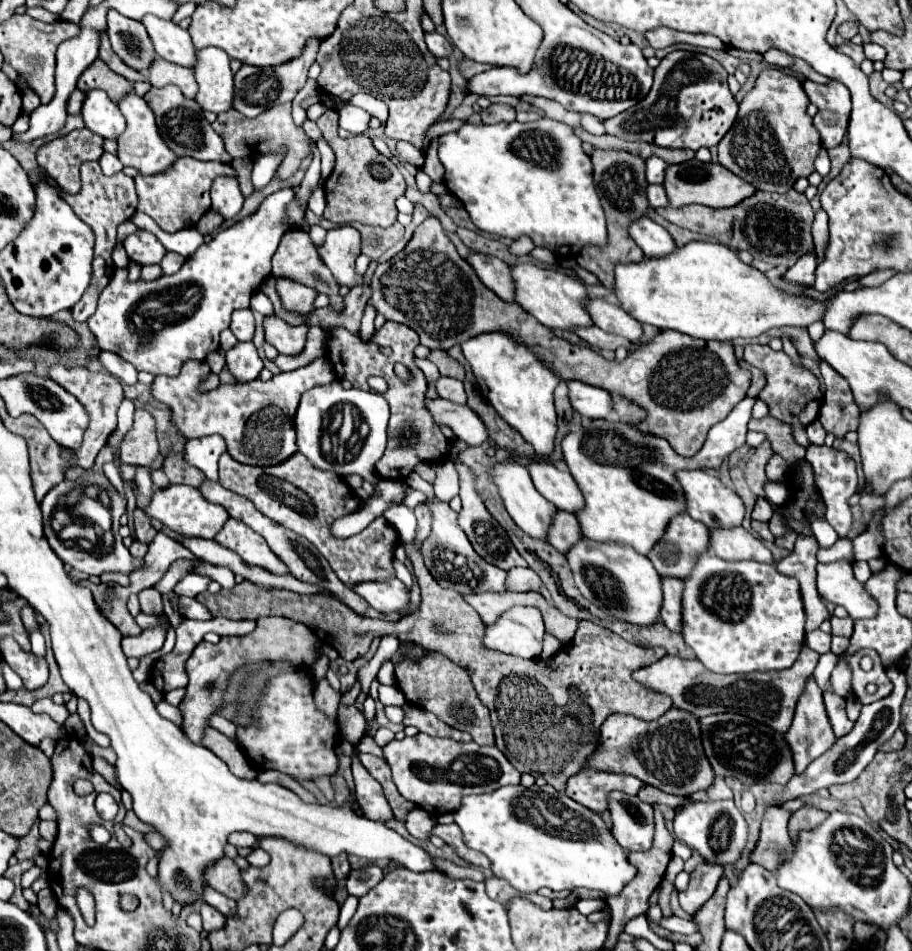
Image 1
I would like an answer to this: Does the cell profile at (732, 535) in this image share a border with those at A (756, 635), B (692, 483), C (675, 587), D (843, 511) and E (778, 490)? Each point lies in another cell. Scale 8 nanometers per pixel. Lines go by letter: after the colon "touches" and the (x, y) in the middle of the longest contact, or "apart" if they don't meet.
A: touches (739, 560)
B: touches (724, 527)
C: apart
D: apart
E: apart

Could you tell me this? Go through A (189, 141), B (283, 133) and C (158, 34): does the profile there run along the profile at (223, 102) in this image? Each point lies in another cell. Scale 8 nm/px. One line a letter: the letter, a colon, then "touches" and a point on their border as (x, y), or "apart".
A: touches (199, 105)
B: touches (224, 110)
C: touches (195, 58)

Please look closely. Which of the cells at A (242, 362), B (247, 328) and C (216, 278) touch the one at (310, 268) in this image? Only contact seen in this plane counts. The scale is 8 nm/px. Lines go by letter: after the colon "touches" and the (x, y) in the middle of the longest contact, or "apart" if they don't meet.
A: apart
B: apart
C: touches (274, 252)

